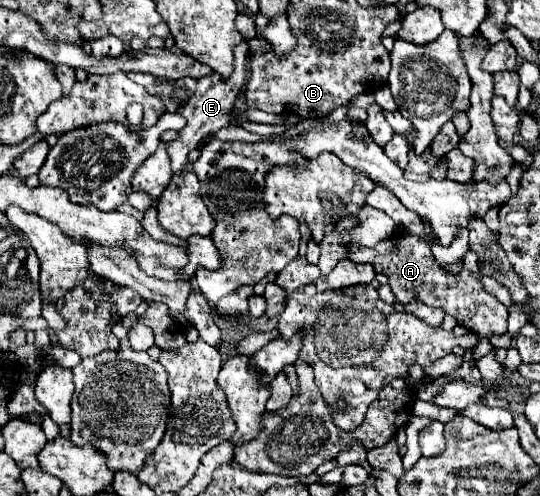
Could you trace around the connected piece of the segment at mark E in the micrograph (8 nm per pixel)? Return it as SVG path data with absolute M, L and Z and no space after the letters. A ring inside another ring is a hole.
M241 42L235 48L235 70L233 74L223 80L223 76L203 76L197 80L197 88L191 94L191 98L187 100L187 106L183 108L183 116L187 120L187 126L183 130L179 130L177 138L167 142L167 154L171 158L171 170L173 174L179 174L183 170L183 166L187 164L187 154L197 148L201 144L201 140L209 134L209 132L217 132L223 126L229 126L235 122L233 116L233 104L237 100L237 94L241 92L243 84L245 84L245 74L247 74L247 42Z

